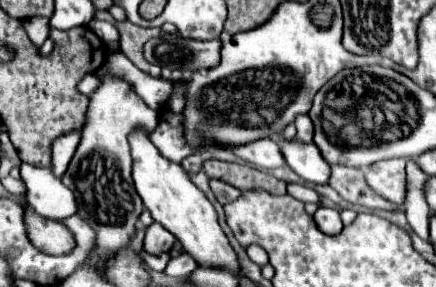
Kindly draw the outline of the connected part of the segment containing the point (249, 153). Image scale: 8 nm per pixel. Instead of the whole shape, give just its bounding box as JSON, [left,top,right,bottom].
[229,139,285,169]

